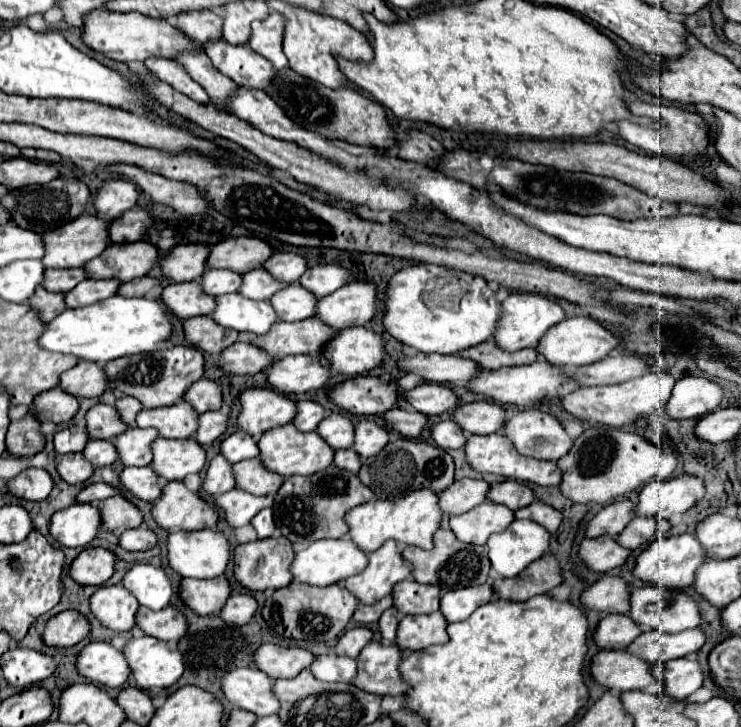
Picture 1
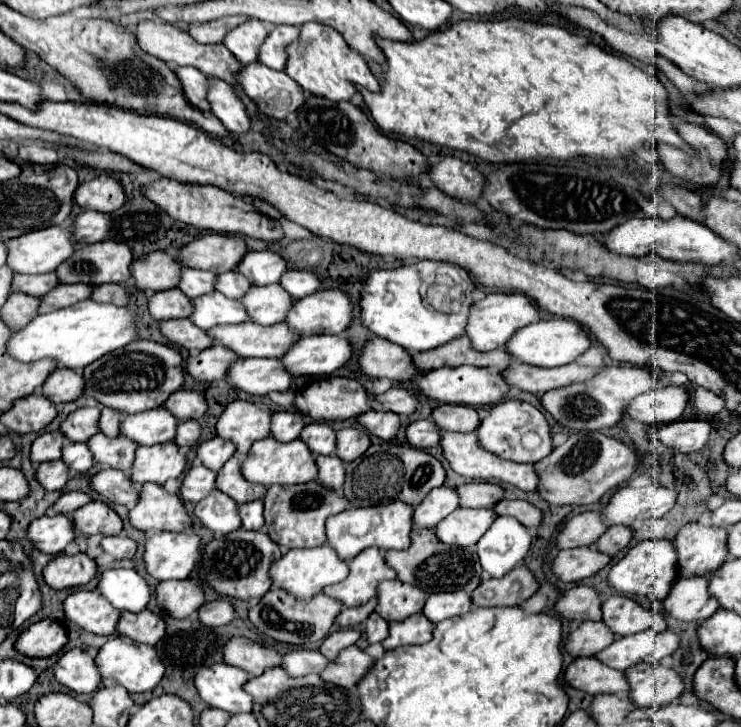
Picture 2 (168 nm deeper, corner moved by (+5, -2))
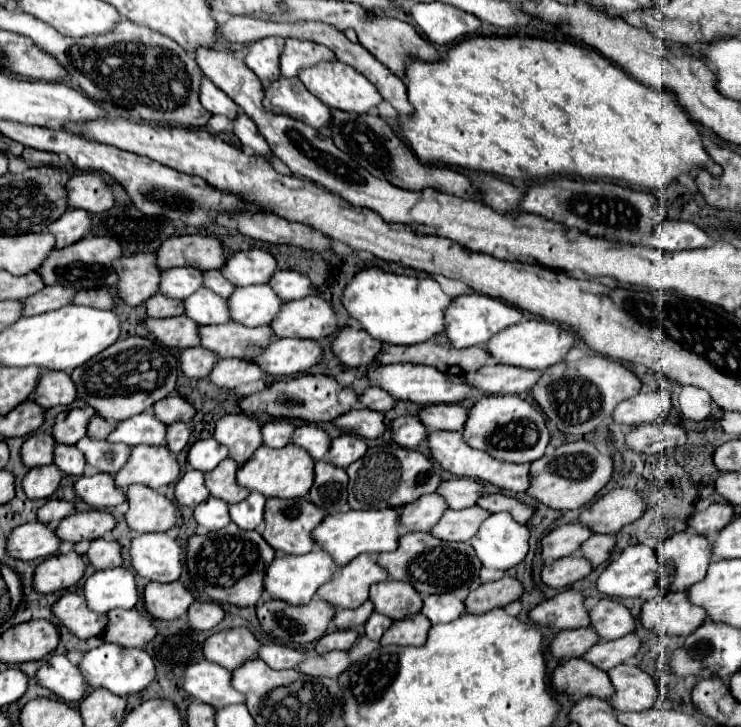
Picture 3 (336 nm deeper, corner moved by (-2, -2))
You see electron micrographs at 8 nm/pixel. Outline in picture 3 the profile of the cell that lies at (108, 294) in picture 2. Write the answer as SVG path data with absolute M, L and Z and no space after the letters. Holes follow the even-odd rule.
M92 289L92 291L78 291L74 297L76 305L90 305L98 309L114 309L114 295L110 289Z

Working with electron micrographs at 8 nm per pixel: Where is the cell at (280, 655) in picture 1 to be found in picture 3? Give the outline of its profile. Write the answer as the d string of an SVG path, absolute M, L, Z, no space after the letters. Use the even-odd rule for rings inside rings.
M236 627L208 637L204 643L204 657L226 669L236 669L240 663L256 659L258 649L260 641L248 629Z

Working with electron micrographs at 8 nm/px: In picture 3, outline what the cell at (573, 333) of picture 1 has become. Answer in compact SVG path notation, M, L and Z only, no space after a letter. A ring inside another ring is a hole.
M532 319L532 321L520 321L516 323L516 327L506 327L504 331L500 331L488 341L486 349L496 363L508 363L514 367L546 371L548 367L564 361L566 353L574 347L574 343L576 343L576 335L570 329L562 327L560 323Z

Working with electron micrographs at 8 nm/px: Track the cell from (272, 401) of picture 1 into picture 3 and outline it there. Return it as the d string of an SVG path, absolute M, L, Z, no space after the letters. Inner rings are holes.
M244 411L240 413L228 413L216 423L214 439L230 449L230 457L242 465L246 463L252 453L262 445L262 435L260 435L260 423L246 415Z

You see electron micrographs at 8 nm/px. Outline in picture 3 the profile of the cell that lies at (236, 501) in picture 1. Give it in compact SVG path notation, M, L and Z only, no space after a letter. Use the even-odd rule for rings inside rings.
M208 497L204 503L200 503L194 509L194 519L198 525L204 525L208 531L218 531L230 525L230 515L228 515L228 503L216 497Z

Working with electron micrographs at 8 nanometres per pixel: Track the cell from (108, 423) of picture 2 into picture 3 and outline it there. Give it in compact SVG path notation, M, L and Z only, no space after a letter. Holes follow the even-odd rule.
M96 415L90 419L88 423L88 437L96 437L96 439L108 439L108 435L116 429L114 421L106 421L104 417Z

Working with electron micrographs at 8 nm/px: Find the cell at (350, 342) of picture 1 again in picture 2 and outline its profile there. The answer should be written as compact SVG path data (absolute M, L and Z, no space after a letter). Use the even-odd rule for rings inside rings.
M341 335L301 337L281 357L283 367L299 375L331 375L351 359L351 343Z

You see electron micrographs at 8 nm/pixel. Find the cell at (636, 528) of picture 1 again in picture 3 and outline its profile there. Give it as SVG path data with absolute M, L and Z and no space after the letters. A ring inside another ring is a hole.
M596 533L580 547L580 551L594 567L598 567L600 563L604 563L610 557L614 547L616 547L616 535L600 535L600 533Z

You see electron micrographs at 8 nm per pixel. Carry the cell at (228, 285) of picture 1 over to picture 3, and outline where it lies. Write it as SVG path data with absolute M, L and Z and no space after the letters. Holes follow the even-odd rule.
M174 267L162 273L160 293L172 299L186 299L204 285L204 273L194 267Z

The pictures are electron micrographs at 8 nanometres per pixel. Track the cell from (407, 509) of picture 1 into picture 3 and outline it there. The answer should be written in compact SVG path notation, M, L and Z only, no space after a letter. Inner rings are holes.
M368 509L368 511L346 511L338 515L328 515L312 533L314 541L332 555L338 567L344 567L360 553L384 553L396 551L400 539L400 509Z

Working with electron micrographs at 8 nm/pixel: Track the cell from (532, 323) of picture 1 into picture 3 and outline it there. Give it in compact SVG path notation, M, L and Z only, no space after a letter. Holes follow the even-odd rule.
M470 293L470 295L460 295L452 301L452 305L446 309L446 319L448 319L446 335L456 349L474 347L474 345L484 347L492 335L496 335L504 327L516 325L522 319L522 311L508 301L488 297L482 293Z

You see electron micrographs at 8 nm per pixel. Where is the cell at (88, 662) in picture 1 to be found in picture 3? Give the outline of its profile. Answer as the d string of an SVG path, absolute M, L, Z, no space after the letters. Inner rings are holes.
M52 655L36 673L40 685L50 689L58 699L70 703L80 701L86 695L88 683L80 675L78 665L70 663L66 655Z

